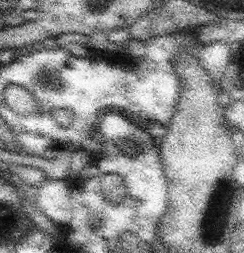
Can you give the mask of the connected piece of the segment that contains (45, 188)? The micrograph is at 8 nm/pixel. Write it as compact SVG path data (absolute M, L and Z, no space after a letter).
M47 179L39 184L37 204L39 209L54 223L60 226L68 224L72 219L68 179Z

